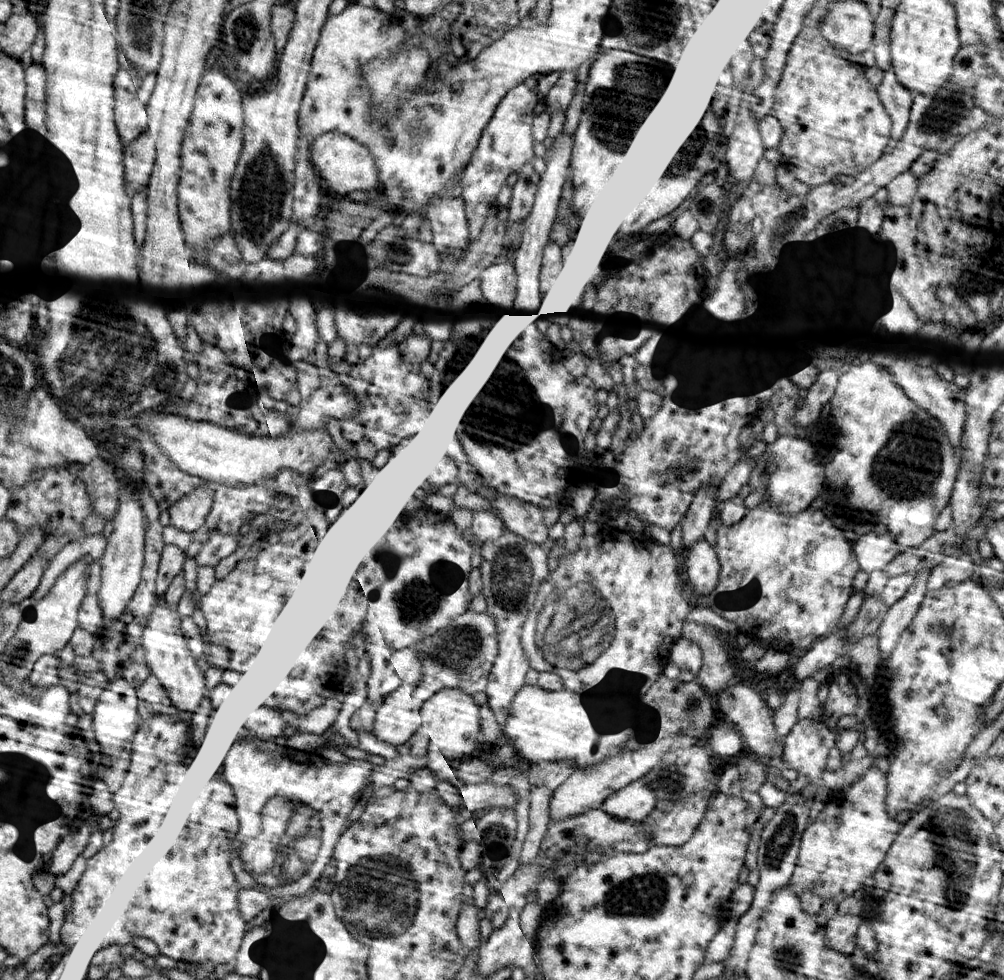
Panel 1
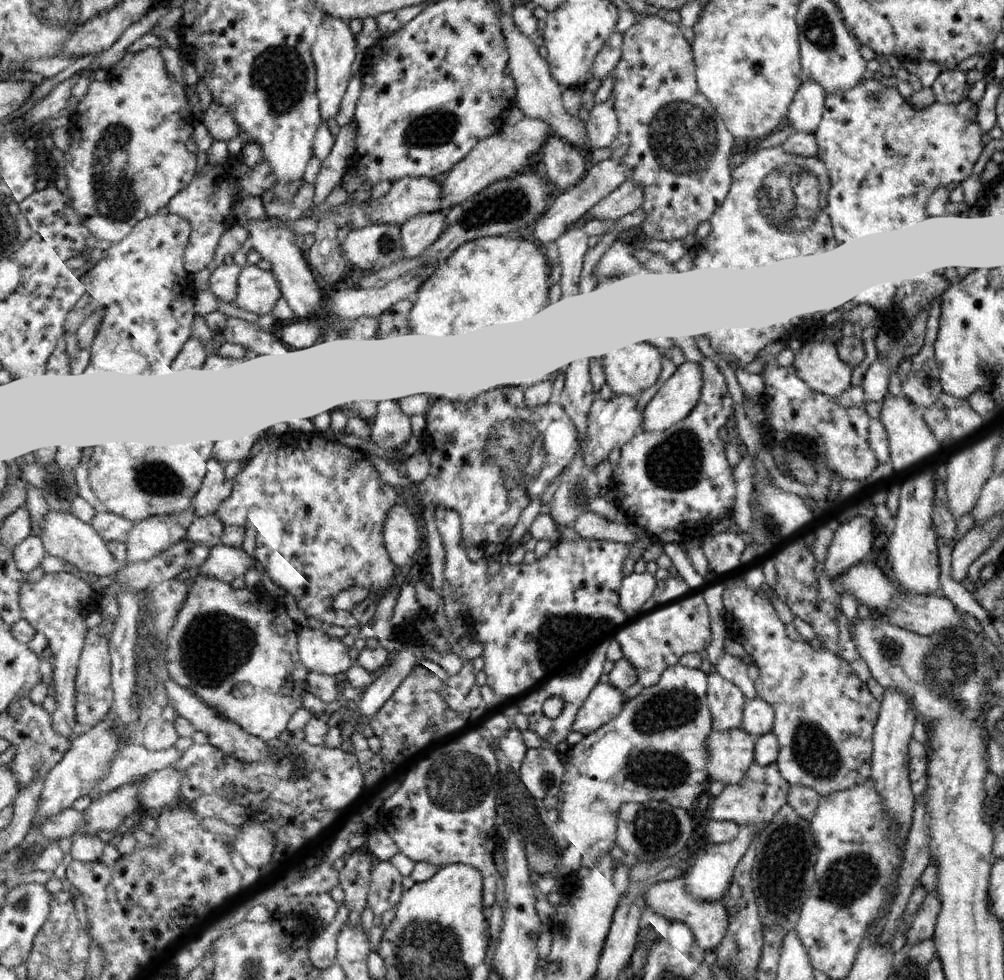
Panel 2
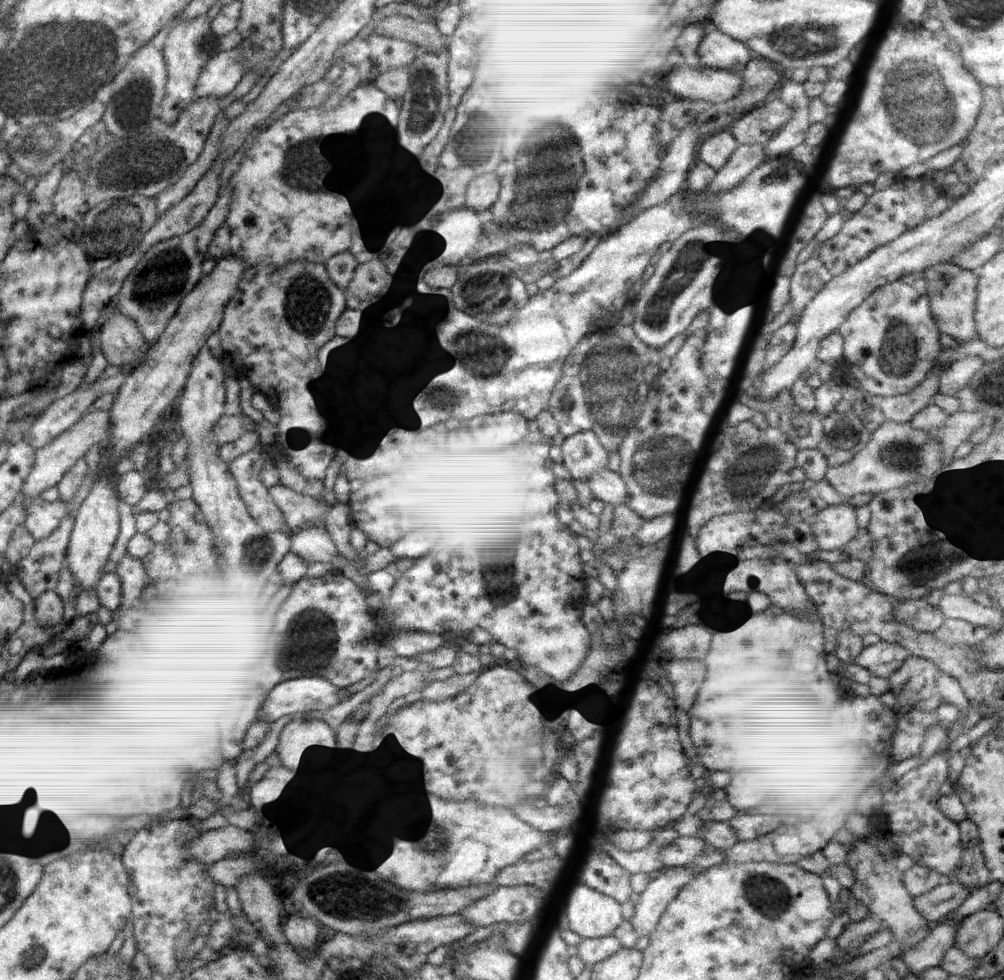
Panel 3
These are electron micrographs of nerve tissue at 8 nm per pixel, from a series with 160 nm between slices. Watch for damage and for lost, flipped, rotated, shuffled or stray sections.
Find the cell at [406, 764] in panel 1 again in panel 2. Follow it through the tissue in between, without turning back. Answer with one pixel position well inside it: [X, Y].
[619, 259]

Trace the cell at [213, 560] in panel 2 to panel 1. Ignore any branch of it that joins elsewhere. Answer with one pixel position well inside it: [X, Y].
[873, 554]

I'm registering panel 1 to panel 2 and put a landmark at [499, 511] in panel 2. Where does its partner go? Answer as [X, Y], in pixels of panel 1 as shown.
[594, 572]

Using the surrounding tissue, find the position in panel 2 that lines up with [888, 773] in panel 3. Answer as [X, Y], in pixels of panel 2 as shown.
[101, 636]

